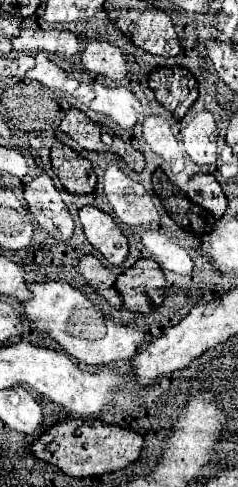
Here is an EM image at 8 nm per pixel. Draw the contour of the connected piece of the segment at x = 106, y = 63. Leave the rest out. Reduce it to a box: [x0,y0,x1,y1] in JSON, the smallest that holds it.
[81,40,127,82]

